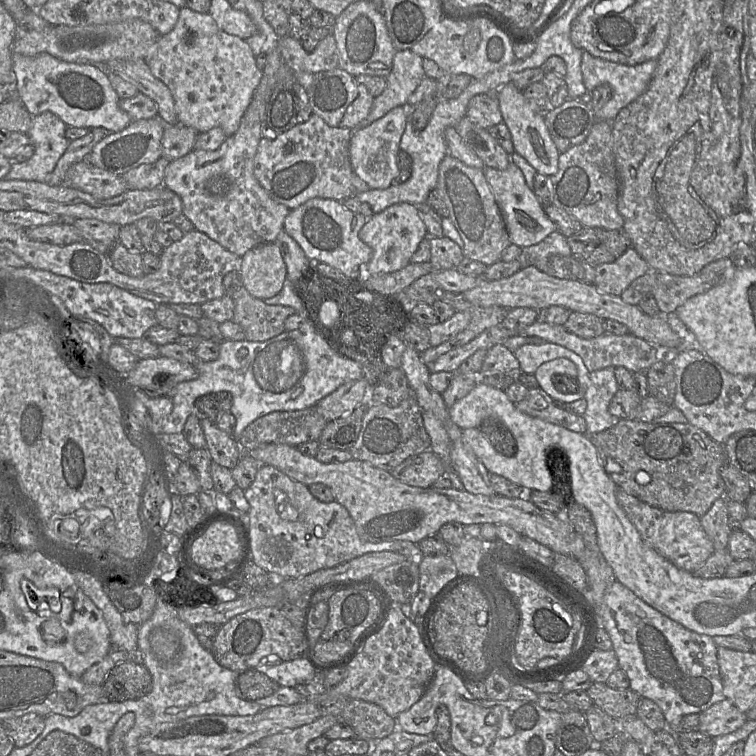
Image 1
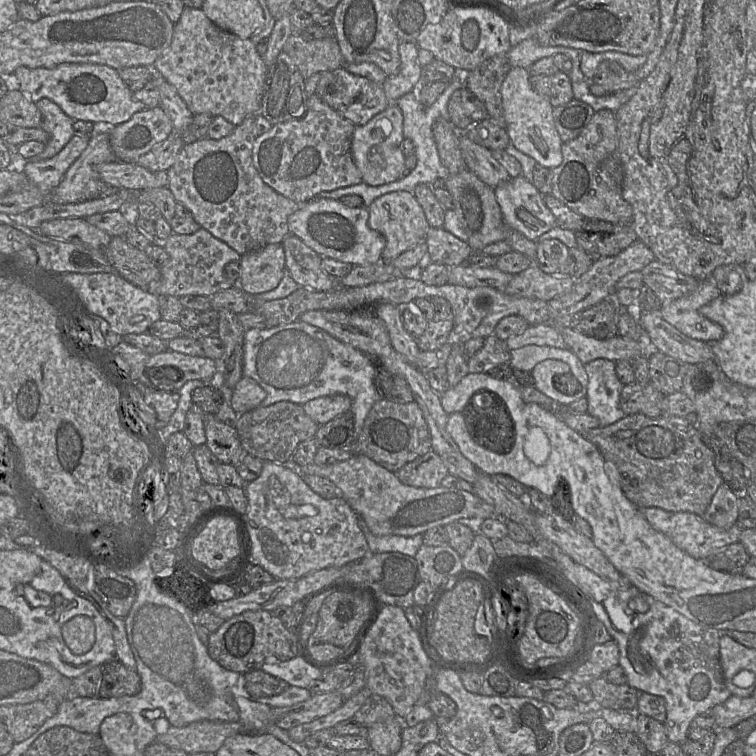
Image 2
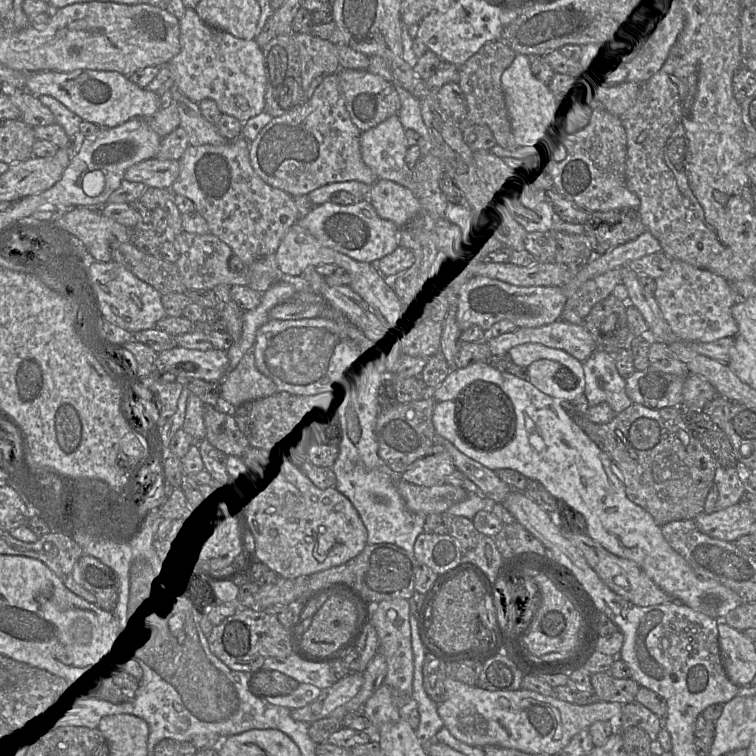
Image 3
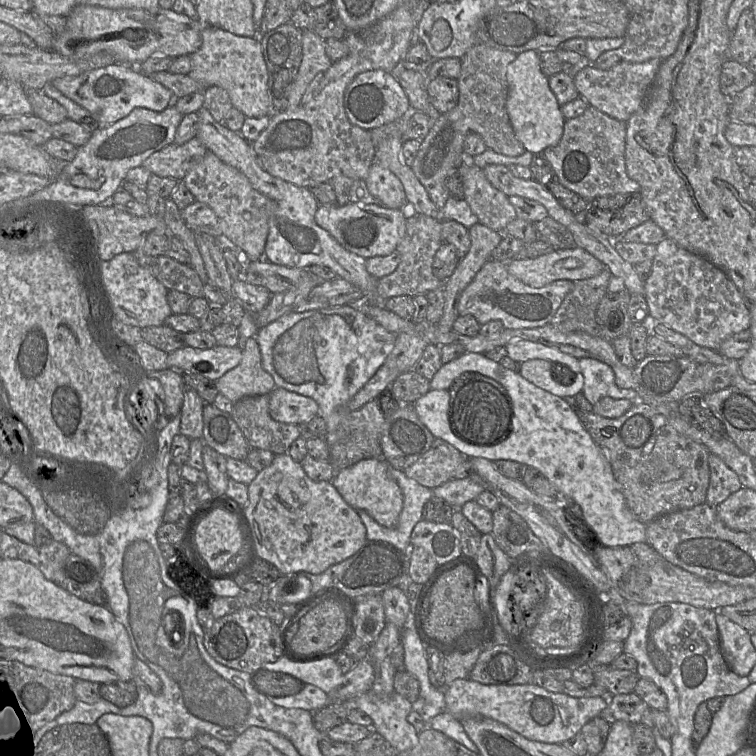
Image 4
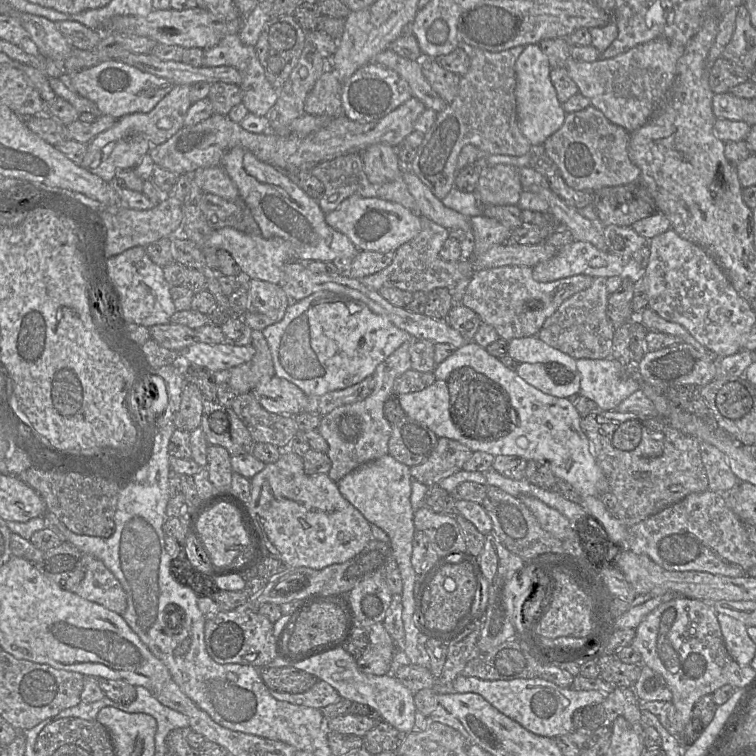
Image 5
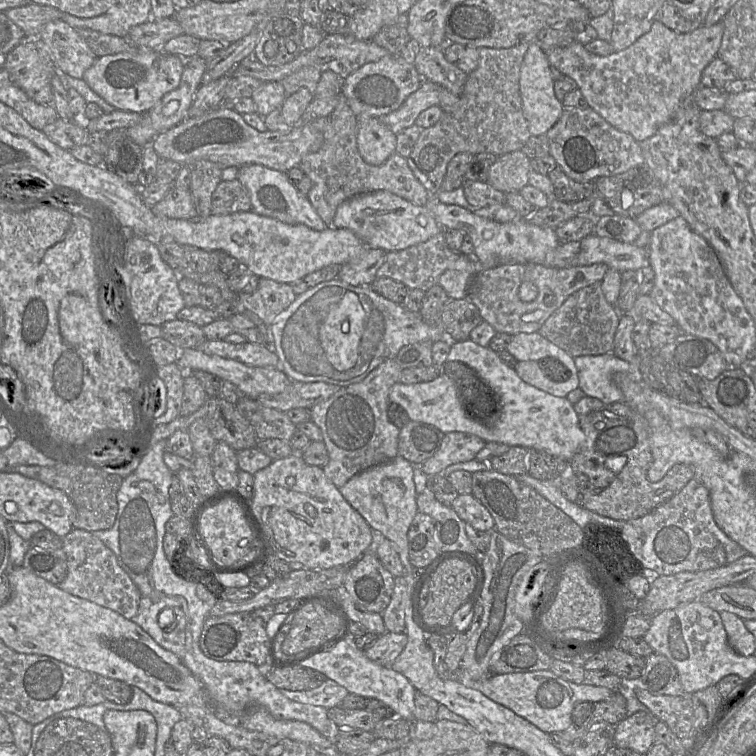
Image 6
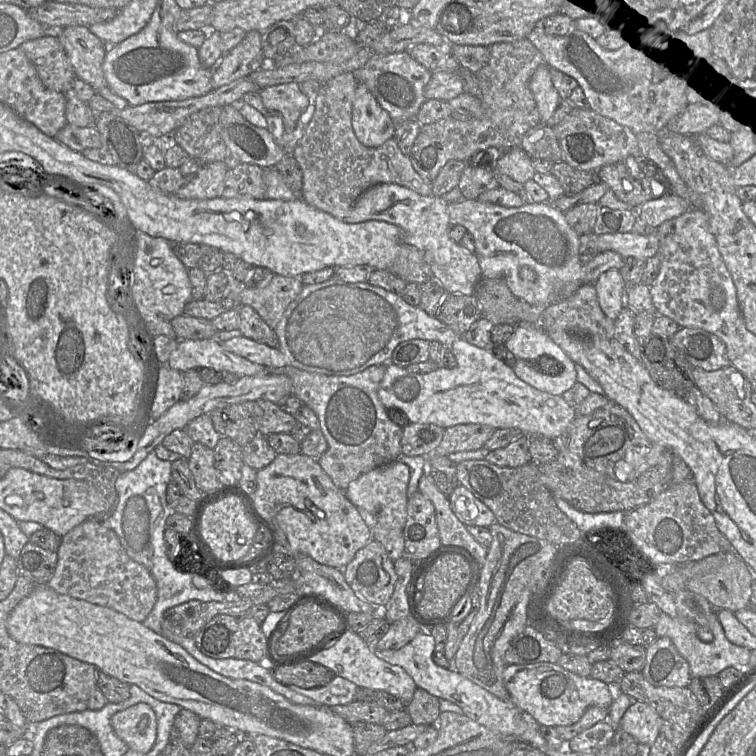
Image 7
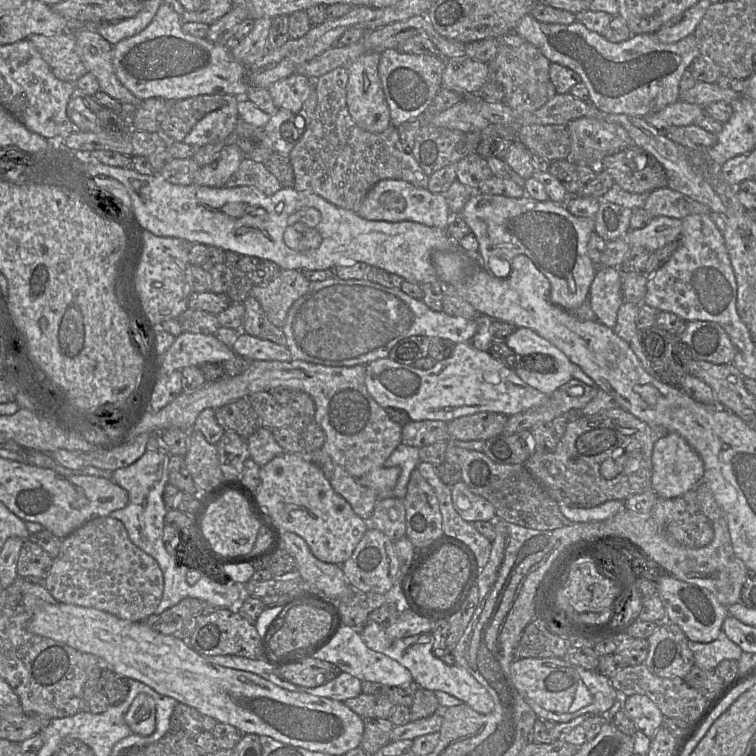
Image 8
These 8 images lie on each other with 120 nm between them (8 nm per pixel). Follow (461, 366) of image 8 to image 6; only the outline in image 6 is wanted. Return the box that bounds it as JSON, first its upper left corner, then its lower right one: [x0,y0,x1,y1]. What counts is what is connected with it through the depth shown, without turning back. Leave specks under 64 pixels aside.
[389,339,585,461]

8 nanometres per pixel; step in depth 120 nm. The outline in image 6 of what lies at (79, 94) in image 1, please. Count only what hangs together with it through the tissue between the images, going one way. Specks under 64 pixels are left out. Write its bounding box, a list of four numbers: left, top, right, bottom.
[83,49,186,113]

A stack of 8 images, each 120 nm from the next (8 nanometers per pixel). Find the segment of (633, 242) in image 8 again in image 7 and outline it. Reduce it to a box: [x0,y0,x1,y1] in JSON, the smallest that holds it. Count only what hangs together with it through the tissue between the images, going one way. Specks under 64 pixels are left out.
[597,231,659,260]

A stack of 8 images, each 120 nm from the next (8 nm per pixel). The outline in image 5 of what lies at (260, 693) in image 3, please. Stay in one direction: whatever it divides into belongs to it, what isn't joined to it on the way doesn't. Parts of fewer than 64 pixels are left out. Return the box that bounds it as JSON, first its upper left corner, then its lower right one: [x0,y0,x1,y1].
[259,667,318,694]

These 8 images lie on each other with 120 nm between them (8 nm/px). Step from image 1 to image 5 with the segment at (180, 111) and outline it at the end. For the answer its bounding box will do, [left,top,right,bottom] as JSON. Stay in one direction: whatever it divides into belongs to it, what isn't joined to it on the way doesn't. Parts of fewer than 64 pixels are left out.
[202,34,279,116]

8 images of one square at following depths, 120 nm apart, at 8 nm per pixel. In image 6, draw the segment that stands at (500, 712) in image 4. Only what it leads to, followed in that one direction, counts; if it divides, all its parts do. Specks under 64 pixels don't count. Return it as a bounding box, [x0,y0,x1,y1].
[458,669,613,733]

